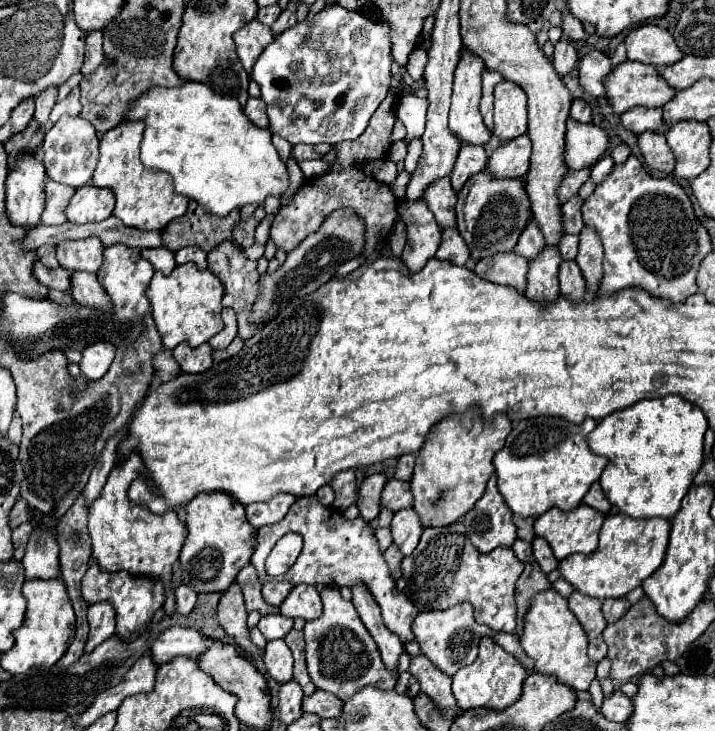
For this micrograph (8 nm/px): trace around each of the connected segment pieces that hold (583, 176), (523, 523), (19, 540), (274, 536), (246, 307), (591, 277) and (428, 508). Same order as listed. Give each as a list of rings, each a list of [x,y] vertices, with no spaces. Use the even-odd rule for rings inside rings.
[[[583,168],[583,170],[569,170],[565,174],[565,178],[561,180],[561,186],[557,188],[557,198],[559,202],[567,202],[573,194],[579,192],[579,188],[585,184],[585,180],[589,178],[591,170]]]
[[[513,516],[515,526],[517,526],[517,538],[525,540],[525,542],[533,542],[535,534],[533,534],[533,522],[535,518],[521,518],[521,516]]]
[[[25,522],[25,524],[21,524],[21,526],[17,526],[17,528],[13,530],[15,560],[21,560],[21,558],[23,558],[23,554],[25,554],[25,546],[27,546],[27,540],[29,540],[31,532],[33,532],[33,526],[31,526],[29,522]]]
[[[317,496],[297,498],[297,502],[291,506],[291,510],[287,512],[287,516],[281,522],[277,522],[273,526],[259,528],[257,548],[253,552],[251,564],[257,568],[261,582],[285,580],[291,584],[311,584],[311,586],[325,584],[325,586],[337,586],[337,588],[343,588],[343,586],[353,588],[355,584],[365,584],[381,608],[385,626],[391,632],[395,632],[401,638],[401,642],[413,640],[411,624],[413,624],[415,616],[419,614],[419,610],[407,600],[405,594],[401,594],[397,590],[395,580],[389,574],[389,566],[379,550],[375,532],[361,516],[355,520],[347,520],[347,518],[343,518],[343,514],[339,510],[323,506],[317,500]],[[287,532],[297,532],[303,536],[303,550],[287,574],[269,576],[265,572],[265,558],[269,556],[275,542],[281,536],[285,536]]]
[[[225,240],[221,242],[217,248],[213,248],[207,256],[209,260],[209,270],[213,274],[219,276],[219,280],[223,282],[225,286],[225,296],[223,296],[223,306],[229,306],[237,312],[237,320],[239,320],[239,336],[245,340],[245,338],[251,338],[255,336],[263,324],[253,324],[249,318],[251,318],[251,306],[253,302],[257,300],[259,296],[259,274],[257,274],[257,260],[249,260],[245,256],[245,252],[235,246],[231,240]]]
[[[583,226],[581,234],[579,234],[579,252],[577,252],[577,264],[587,280],[587,290],[591,296],[597,294],[597,284],[601,280],[603,268],[603,246],[601,246],[601,236],[597,234],[597,230],[593,230],[591,226]]]
[[[475,408],[461,416],[449,416],[431,430],[425,446],[417,452],[411,478],[411,492],[415,498],[413,510],[421,516],[425,528],[449,526],[475,506],[495,472],[493,456],[501,450],[509,432],[511,420],[505,414],[497,414],[493,422],[485,422]]]

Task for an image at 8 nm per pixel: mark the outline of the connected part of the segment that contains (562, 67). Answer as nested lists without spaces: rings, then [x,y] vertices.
[[[561,38],[555,44],[553,66],[555,66],[559,76],[567,76],[567,74],[571,74],[575,70],[575,66],[577,66],[577,52],[575,52],[575,48],[573,48],[569,38]]]

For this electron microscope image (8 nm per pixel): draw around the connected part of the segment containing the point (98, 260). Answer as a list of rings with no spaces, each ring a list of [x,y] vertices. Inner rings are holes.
[[[97,236],[83,240],[69,240],[57,244],[57,260],[67,270],[97,272],[103,264],[103,244]]]

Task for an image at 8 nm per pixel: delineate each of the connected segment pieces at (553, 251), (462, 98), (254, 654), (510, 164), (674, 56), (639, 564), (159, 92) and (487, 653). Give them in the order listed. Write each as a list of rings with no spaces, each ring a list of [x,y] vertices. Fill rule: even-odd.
[[[545,246],[537,254],[537,258],[529,260],[525,294],[529,294],[531,300],[551,302],[559,296],[559,282],[557,282],[559,264],[561,264],[561,254],[557,246]]]
[[[463,48],[461,60],[455,70],[449,128],[459,140],[471,144],[487,144],[487,140],[491,138],[491,132],[485,128],[483,118],[479,114],[483,70],[483,60]]]
[[[231,584],[229,590],[221,596],[219,608],[217,608],[219,624],[223,630],[235,640],[235,644],[247,652],[249,658],[257,660],[261,658],[261,650],[251,642],[249,628],[247,628],[247,608],[243,604],[243,594],[237,584]]]
[[[523,134],[499,146],[491,154],[487,162],[487,170],[501,180],[523,178],[529,170],[529,156],[531,156],[531,140],[527,134]]]
[[[643,24],[631,30],[625,38],[627,58],[653,66],[667,66],[681,60],[681,50],[677,48],[673,36],[655,24]]]
[[[627,514],[607,516],[599,534],[599,548],[591,554],[571,554],[559,562],[561,576],[581,594],[597,600],[623,598],[643,584],[661,564],[669,544],[669,520],[635,520]]]
[[[185,82],[179,88],[149,88],[137,100],[133,100],[125,112],[127,122],[141,120],[145,124],[141,160],[151,170],[161,170],[173,176],[175,192],[191,200],[197,200],[205,210],[215,216],[227,216],[233,208],[243,204],[263,204],[265,196],[281,196],[289,184],[285,162],[281,162],[277,150],[271,144],[271,132],[257,128],[241,110],[235,98],[215,94],[201,82]]]
[[[483,638],[479,644],[479,656],[473,664],[461,668],[453,676],[453,696],[457,700],[457,708],[461,712],[471,708],[489,708],[489,710],[505,710],[515,704],[521,694],[521,684],[527,678],[521,662],[507,654],[501,646],[497,646],[491,638]]]

